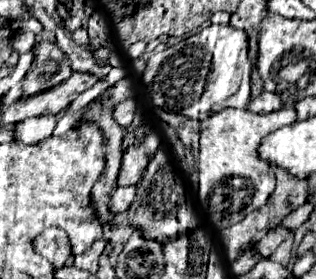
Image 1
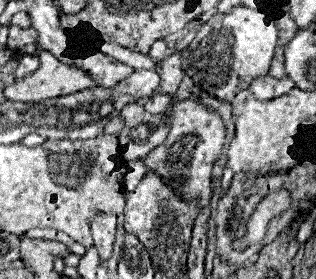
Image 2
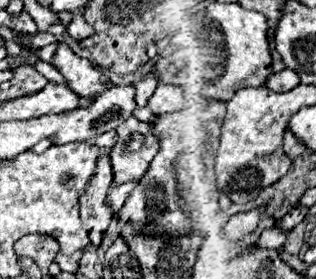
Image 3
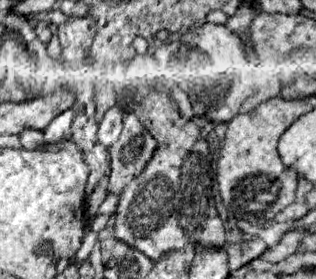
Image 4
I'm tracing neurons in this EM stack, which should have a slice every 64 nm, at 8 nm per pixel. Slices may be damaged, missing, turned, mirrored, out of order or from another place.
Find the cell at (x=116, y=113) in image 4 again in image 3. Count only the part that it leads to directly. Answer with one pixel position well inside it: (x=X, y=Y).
(x=107, y=139)

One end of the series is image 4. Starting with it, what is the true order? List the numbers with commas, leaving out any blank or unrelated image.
4, 1, 3, 2

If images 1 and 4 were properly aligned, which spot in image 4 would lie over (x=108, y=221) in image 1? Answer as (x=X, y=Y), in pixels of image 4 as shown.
(x=102, y=222)

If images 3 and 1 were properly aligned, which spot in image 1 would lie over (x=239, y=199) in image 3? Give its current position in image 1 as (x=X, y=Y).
(x=226, y=214)

